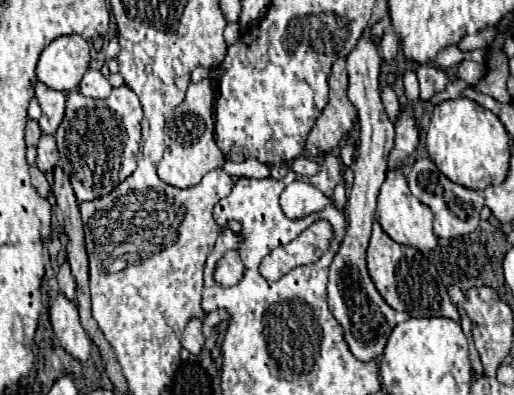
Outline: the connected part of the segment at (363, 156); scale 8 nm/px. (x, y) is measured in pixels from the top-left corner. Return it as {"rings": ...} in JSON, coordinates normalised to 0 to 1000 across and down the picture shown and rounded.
{"rings":[[[718,76],[702,91],[695,106],[695,122],[675,142],[675,182],[679,182],[679,253],[698,284],[698,395],[687,410],[687,441],[691,461],[683,471],[679,501],[675,501],[675,597],[663,613],[660,638],[652,643],[644,673],[640,673],[640,719],[636,719],[636,754],[640,754],[640,785],[652,800],[652,810],[667,825],[671,866],[683,886],[683,896],[702,916],[733,911],[745,896],[745,881],[753,871],[757,841],[768,830],[768,785],[741,754],[730,719],[722,714],[714,694],[710,668],[710,633],[722,603],[722,567],[730,557],[730,516],[737,496],[737,476],[753,441],[753,405],[757,385],[765,380],[765,309],[745,278],[741,248],[737,248],[737,167],[741,142],[737,122],[718,101]]]}

